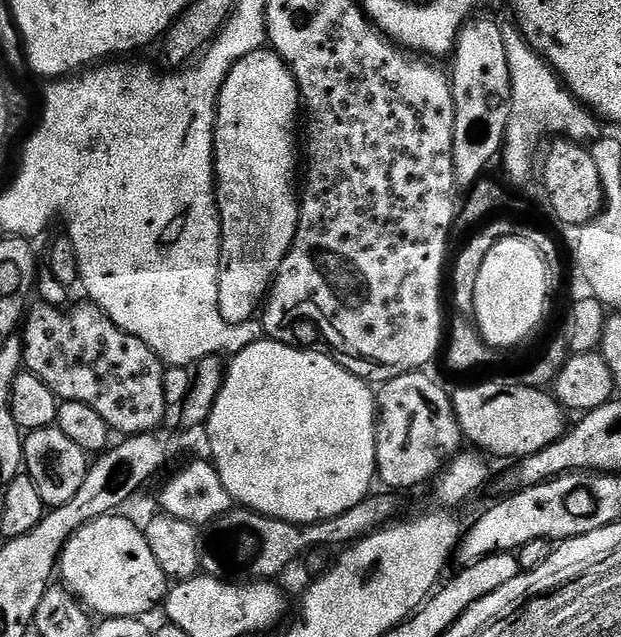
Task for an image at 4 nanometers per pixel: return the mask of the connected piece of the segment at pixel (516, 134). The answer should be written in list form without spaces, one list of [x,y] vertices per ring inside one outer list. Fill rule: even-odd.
[[[502,23],[501,33],[503,33],[503,46],[507,48],[507,70],[511,72],[511,114],[513,115],[505,131],[503,160],[505,156],[505,168],[509,171],[510,178],[521,180],[533,168],[533,151],[536,150],[541,136],[550,132],[550,137],[561,137],[572,140],[575,144],[589,146],[593,141],[602,139],[601,127],[603,124],[580,100],[576,100],[569,93],[568,88],[565,87],[561,77],[554,72],[553,67],[525,41],[525,37],[521,35],[516,23]]]

